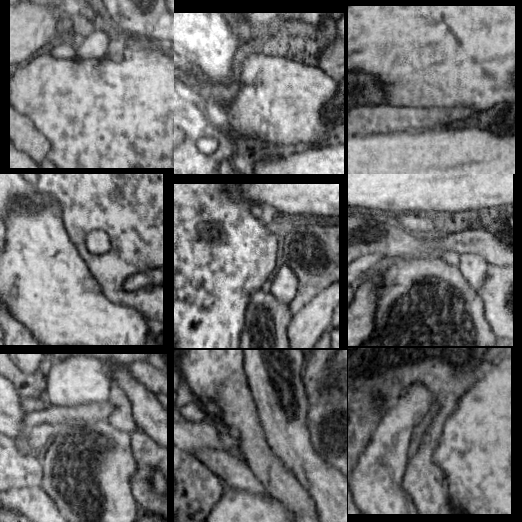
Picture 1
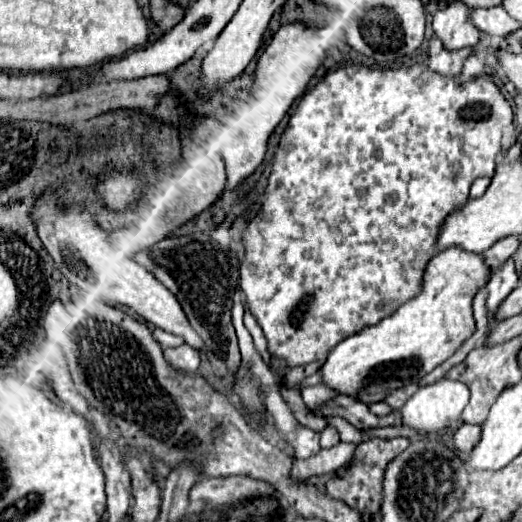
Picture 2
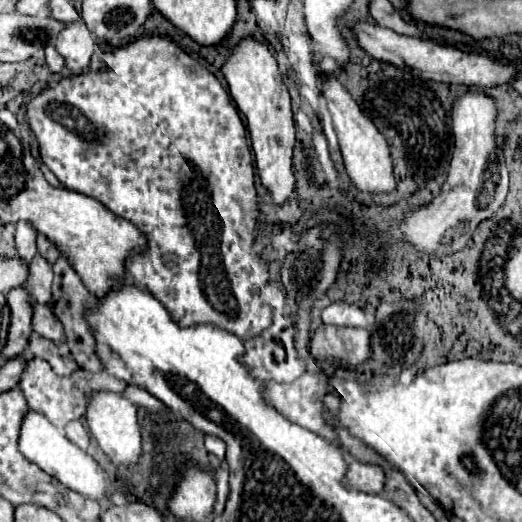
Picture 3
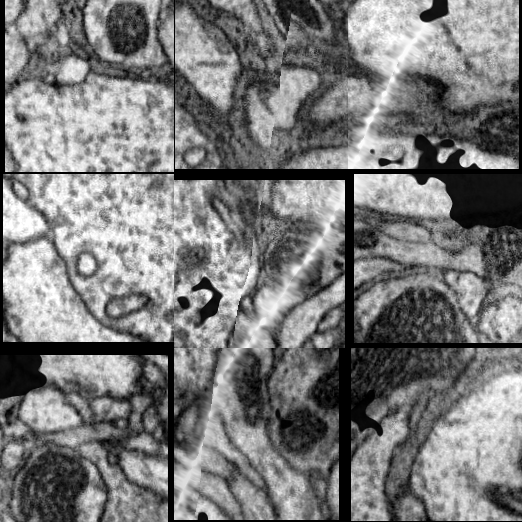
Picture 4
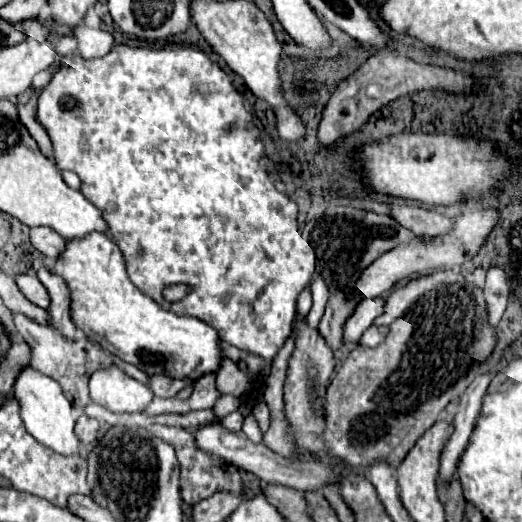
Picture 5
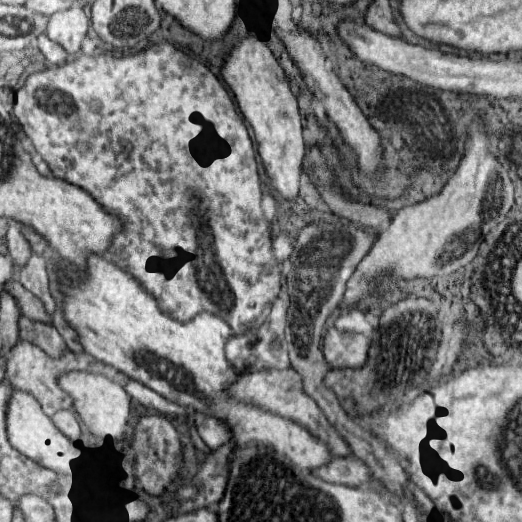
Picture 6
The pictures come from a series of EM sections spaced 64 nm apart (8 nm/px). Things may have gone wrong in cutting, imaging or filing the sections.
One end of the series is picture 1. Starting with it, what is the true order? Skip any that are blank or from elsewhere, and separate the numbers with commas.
1, 4, 5, 2, 6, 3

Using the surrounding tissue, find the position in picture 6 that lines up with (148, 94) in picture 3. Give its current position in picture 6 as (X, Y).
(155, 103)

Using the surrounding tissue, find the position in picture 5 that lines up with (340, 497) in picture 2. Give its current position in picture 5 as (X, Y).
(222, 484)

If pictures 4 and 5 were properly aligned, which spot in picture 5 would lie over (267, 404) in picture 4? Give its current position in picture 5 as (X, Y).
(330, 407)

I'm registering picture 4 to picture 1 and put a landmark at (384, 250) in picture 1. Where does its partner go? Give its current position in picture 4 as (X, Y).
(382, 258)

